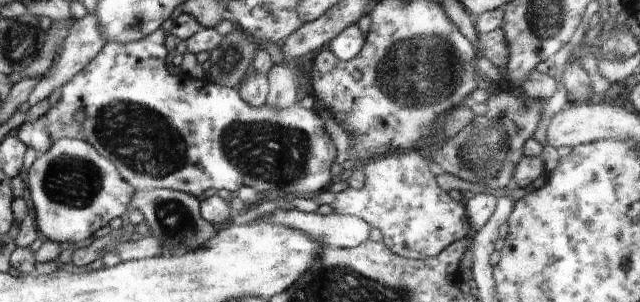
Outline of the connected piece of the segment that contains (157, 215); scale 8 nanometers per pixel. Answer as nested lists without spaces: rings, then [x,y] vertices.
[[[153,188],[141,192],[135,191],[129,202],[129,209],[136,208],[145,217],[153,238],[165,244],[169,254],[185,254],[195,248],[201,248],[211,238],[217,236],[219,228],[206,222],[200,216],[200,200],[189,194],[172,189]]]

